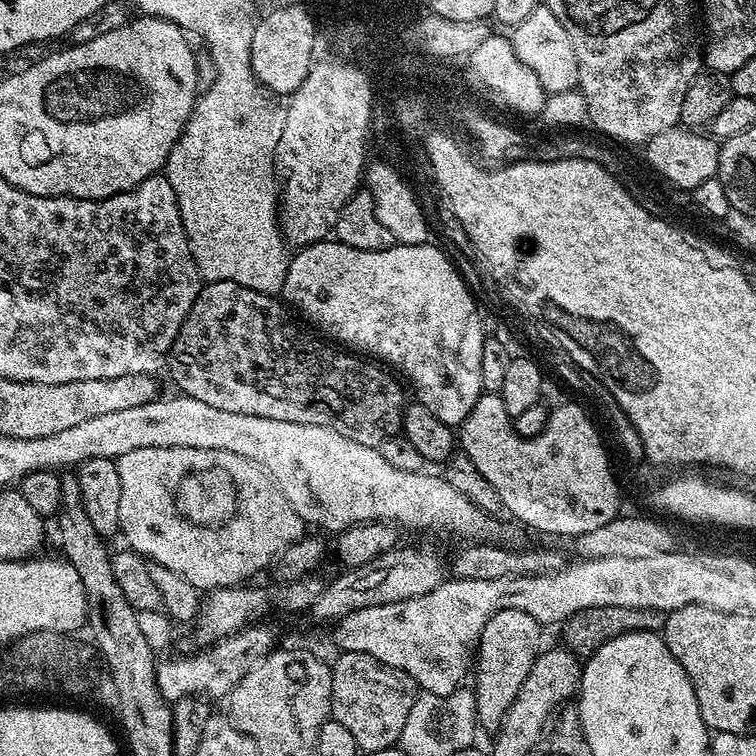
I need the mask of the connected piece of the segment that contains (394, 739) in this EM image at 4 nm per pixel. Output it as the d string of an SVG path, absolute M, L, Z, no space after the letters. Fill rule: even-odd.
M340 652L332 670L331 719L342 722L350 730L354 742L358 742L361 753L374 754L399 745L402 726L414 706L418 689L414 678L389 664L378 662L370 654Z

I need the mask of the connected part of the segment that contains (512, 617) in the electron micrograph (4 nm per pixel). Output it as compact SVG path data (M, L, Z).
M498 610L498 614L486 622L474 656L477 671L474 683L476 719L481 729L496 730L503 723L518 690L522 690L522 682L526 682L526 674L530 674L530 666L534 666L536 657L542 651L540 632L541 624L522 610Z

